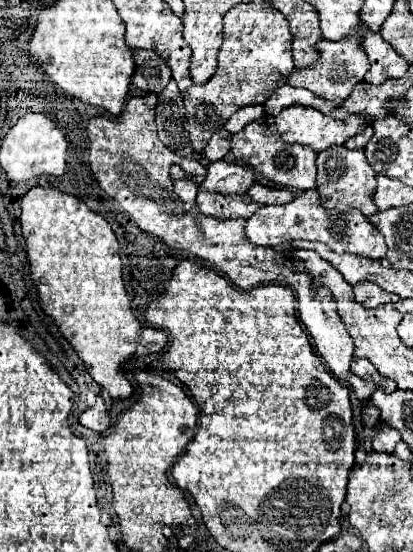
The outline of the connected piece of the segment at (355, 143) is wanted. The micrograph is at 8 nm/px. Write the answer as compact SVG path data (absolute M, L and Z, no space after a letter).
M367 126L361 134L357 134L357 136L349 138L349 140L345 142L345 146L347 146L349 150L361 150L361 148L365 148L365 144L371 140L371 136L373 136L373 128L371 128L371 126Z

